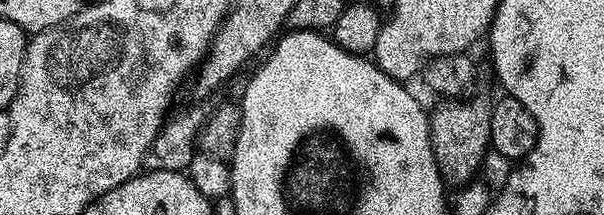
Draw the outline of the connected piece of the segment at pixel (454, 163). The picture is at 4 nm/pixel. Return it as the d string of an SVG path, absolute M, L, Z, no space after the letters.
M445 99L436 109L431 109L428 118L434 158L438 162L440 177L448 186L452 186L452 184L463 186L473 183L483 169L484 155L489 152L492 143L490 138L492 104L489 101L472 99Z

